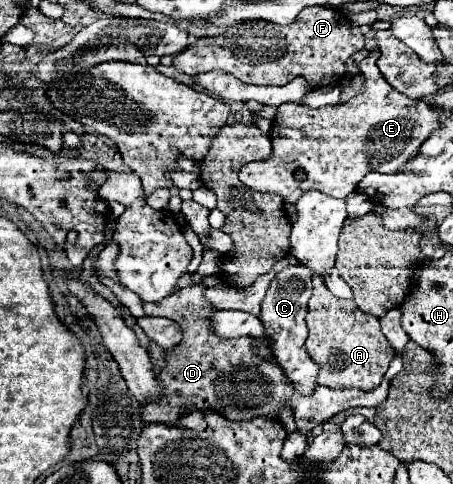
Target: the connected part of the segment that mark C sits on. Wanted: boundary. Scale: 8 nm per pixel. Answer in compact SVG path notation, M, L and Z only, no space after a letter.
M301 262L285 266L271 280L269 290L261 302L261 314L259 314L259 320L263 322L263 326L267 330L267 338L273 340L275 360L283 366L287 378L295 384L295 388L301 394L309 394L317 386L317 370L319 370L319 364L315 364L303 348L303 344L307 340L307 326L305 326L307 302L309 302L311 290L313 290L311 276L313 276L313 272Z

